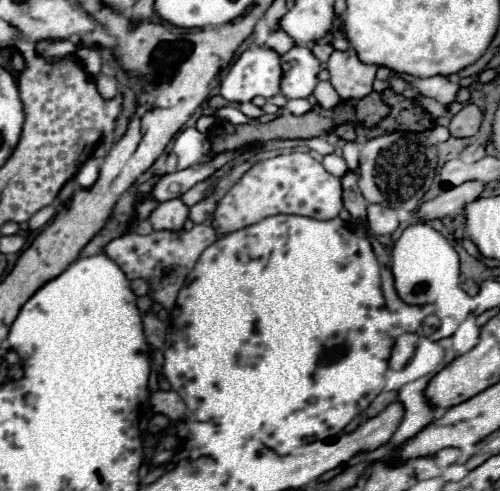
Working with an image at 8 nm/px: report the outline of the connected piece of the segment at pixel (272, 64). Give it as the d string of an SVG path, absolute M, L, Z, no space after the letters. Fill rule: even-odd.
M250 43L248 49L244 49L238 59L228 67L222 85L220 85L220 95L228 101L234 103L244 103L244 101L252 101L254 97L264 97L270 99L274 95L280 93L280 77L282 77L282 69L280 69L280 59L282 55L262 43Z

